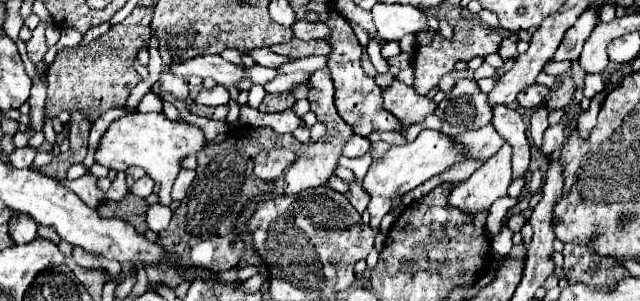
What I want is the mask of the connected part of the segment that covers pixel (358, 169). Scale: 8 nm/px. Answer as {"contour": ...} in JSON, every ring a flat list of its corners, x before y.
{"contour":[[368,149,368,153,364,157,354,157,354,159,340,157,340,165,352,169,354,175,356,175,356,179,362,179,362,175,366,175,366,171,370,167,370,161,372,161,372,149]]}

